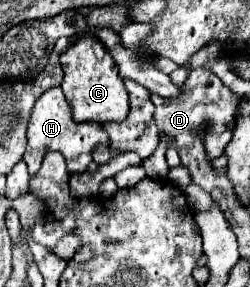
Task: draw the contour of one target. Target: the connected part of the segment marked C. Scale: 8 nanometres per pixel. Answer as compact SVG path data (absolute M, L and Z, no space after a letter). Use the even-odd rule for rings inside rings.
M81 36L77 44L69 44L69 48L61 54L61 66L65 72L63 92L73 108L75 122L121 122L129 112L129 96L119 76L119 68L111 58L109 50L97 36Z

